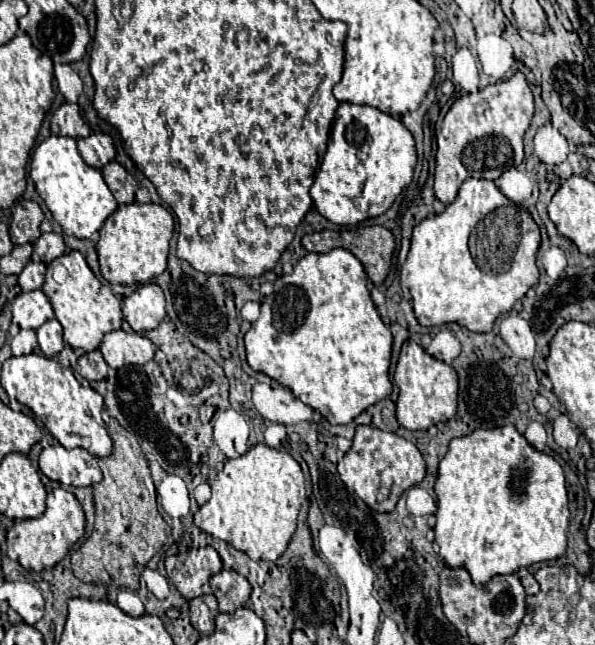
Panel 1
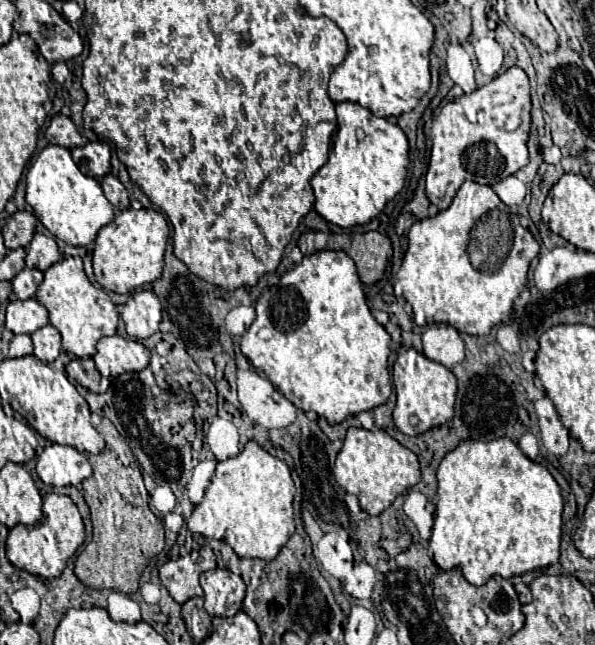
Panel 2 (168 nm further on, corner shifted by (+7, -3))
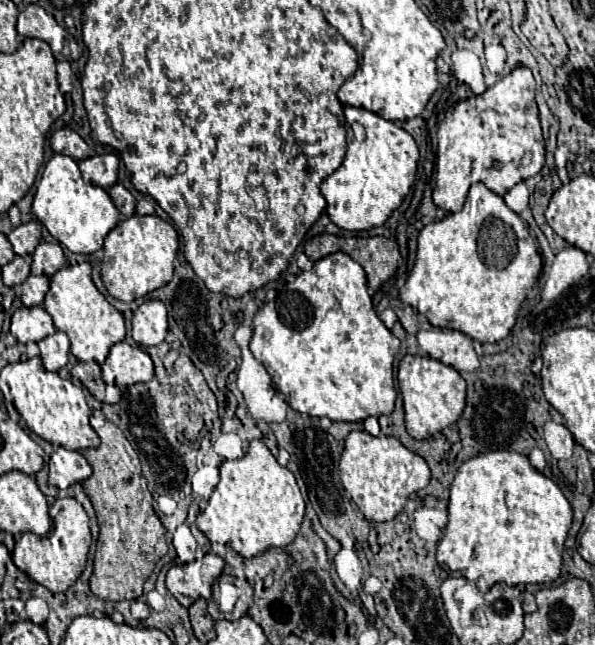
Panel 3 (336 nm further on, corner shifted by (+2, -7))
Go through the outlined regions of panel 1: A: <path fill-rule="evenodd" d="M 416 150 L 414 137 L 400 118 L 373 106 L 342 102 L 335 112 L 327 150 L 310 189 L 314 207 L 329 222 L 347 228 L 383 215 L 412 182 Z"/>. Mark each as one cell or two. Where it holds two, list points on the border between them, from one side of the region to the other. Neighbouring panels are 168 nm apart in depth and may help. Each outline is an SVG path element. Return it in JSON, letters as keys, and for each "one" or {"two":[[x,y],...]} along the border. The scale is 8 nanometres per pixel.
{"A":"one"}

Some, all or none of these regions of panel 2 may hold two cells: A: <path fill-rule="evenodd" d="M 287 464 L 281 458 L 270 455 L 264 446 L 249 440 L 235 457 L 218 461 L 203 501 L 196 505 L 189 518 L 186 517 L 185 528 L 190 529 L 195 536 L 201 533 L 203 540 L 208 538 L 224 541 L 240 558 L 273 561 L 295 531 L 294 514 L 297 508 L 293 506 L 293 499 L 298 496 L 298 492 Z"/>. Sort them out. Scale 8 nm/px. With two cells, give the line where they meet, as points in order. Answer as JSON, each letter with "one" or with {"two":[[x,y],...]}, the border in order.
{"A":"one"}

